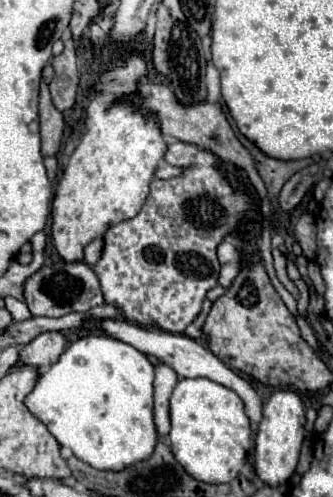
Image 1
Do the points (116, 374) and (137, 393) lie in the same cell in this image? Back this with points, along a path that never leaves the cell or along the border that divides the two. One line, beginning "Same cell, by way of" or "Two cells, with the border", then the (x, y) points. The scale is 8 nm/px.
Same cell, by way of (126, 400)

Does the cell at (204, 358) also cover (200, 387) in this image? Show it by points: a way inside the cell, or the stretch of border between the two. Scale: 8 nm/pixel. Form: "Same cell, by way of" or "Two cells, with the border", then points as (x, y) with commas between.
Two cells, with the border (179, 378), (205, 377), (234, 390), (245, 403), (245, 412), (250, 418), (253, 436)

